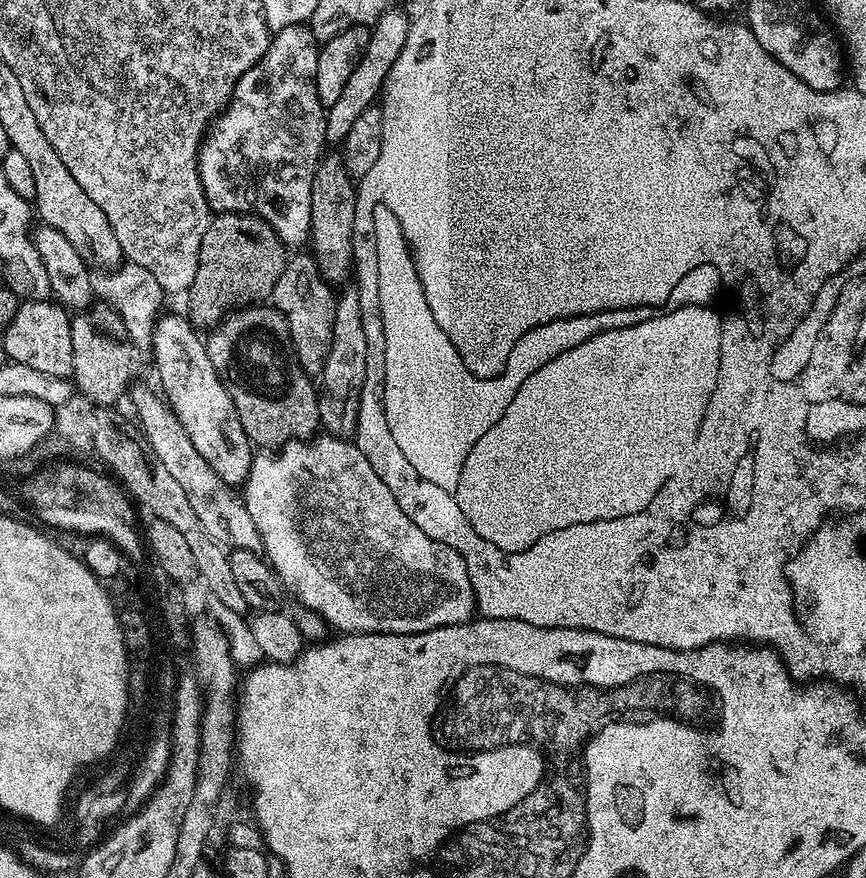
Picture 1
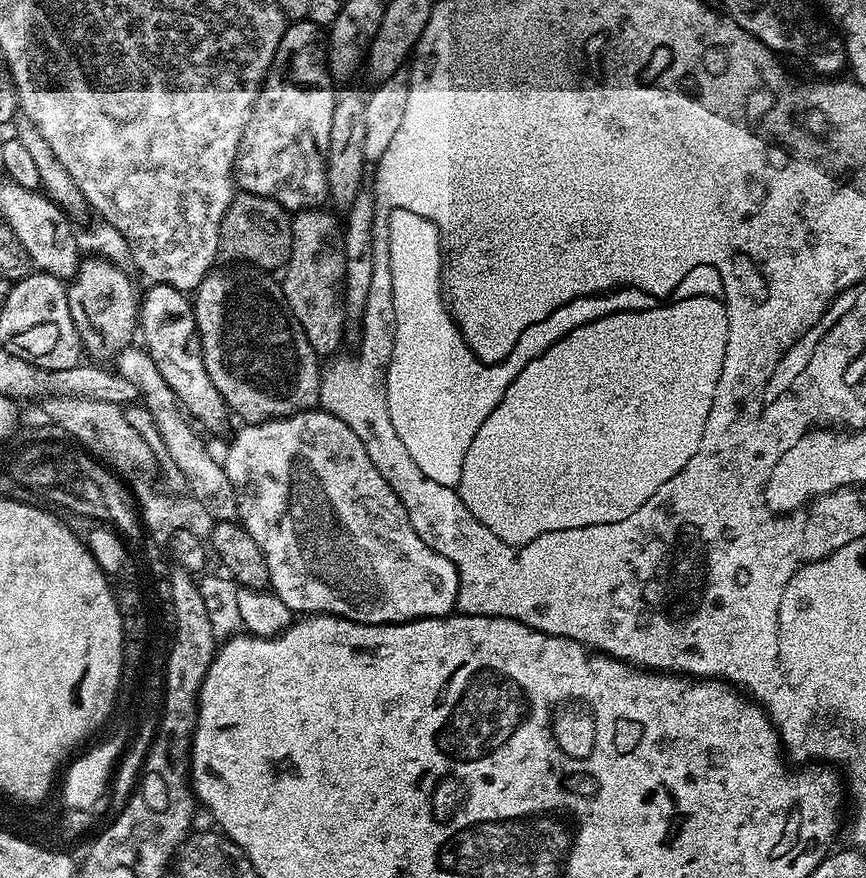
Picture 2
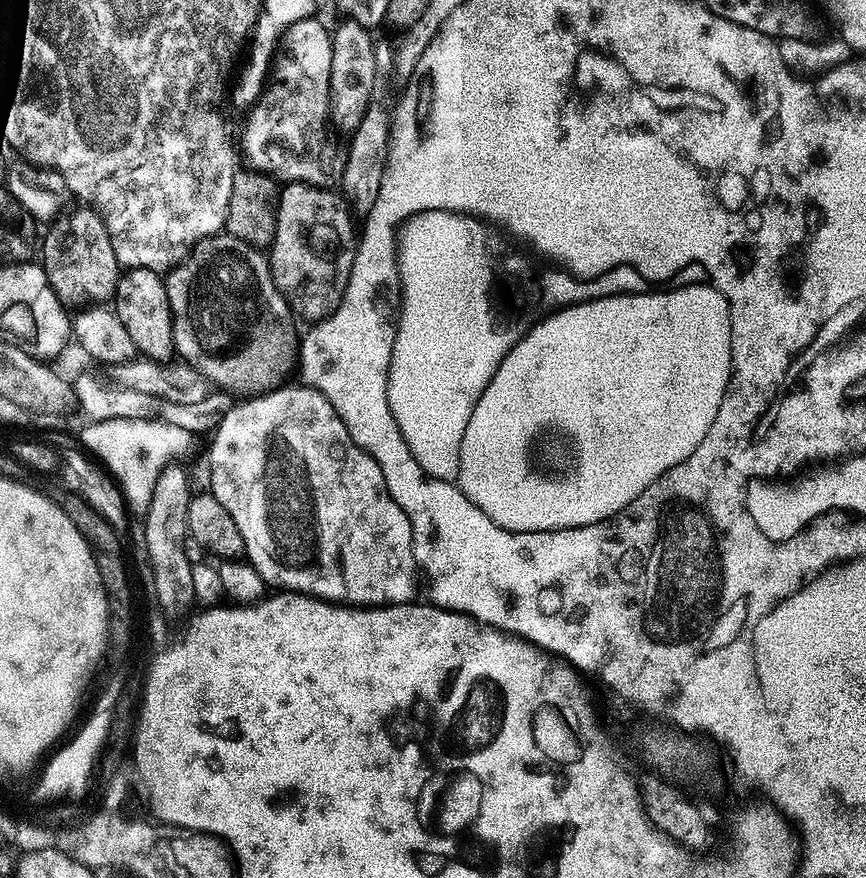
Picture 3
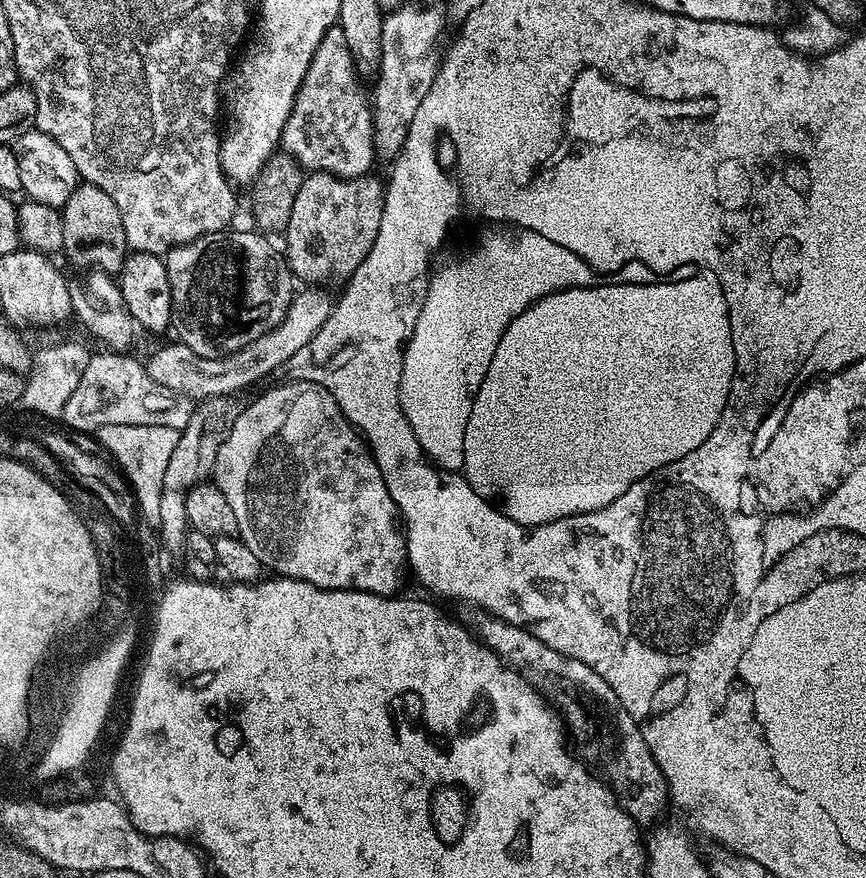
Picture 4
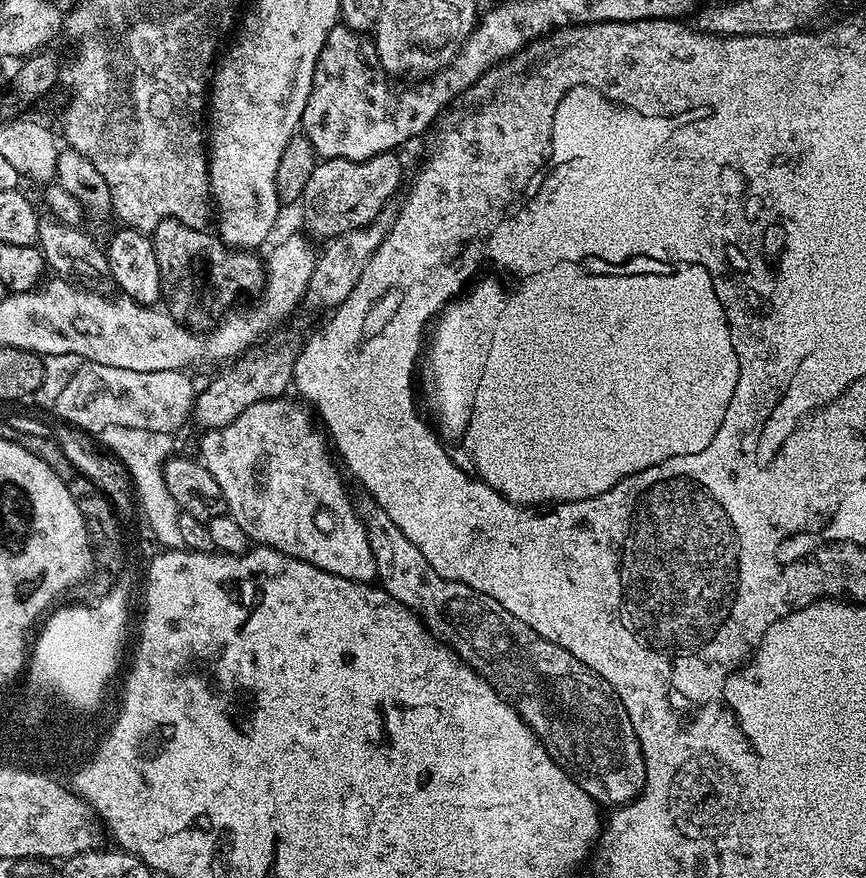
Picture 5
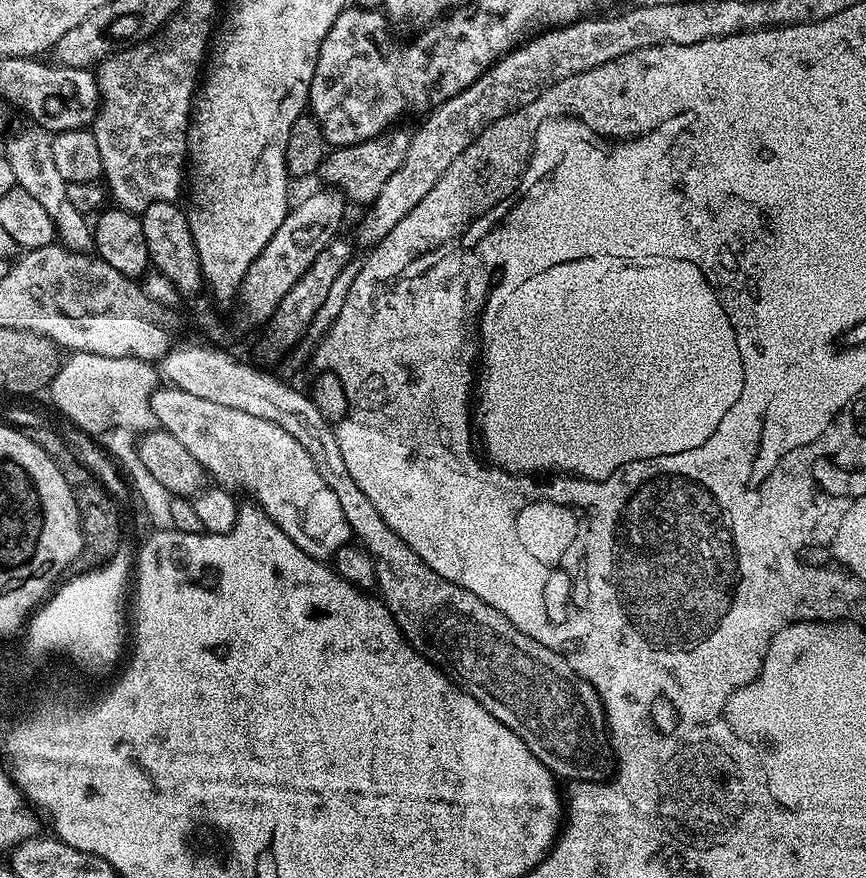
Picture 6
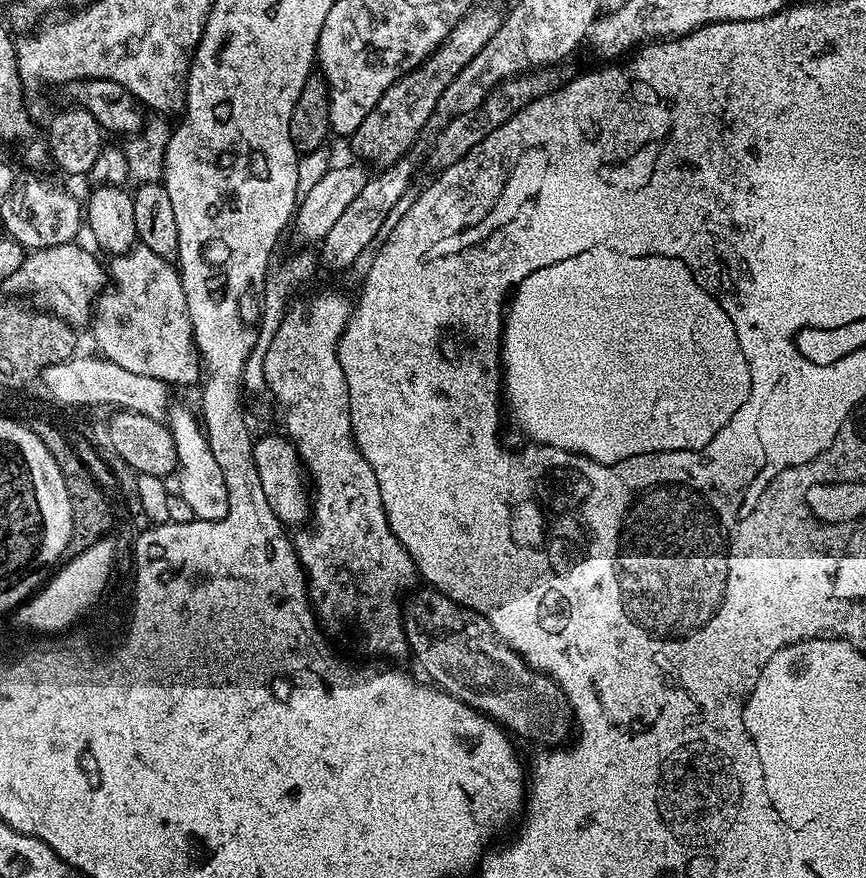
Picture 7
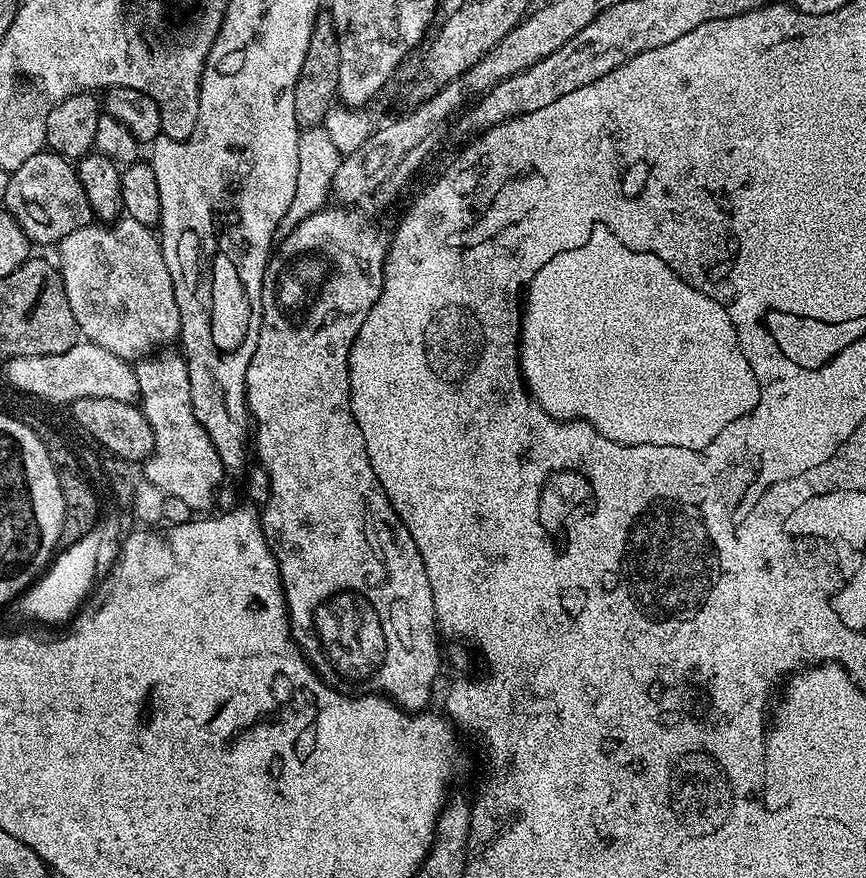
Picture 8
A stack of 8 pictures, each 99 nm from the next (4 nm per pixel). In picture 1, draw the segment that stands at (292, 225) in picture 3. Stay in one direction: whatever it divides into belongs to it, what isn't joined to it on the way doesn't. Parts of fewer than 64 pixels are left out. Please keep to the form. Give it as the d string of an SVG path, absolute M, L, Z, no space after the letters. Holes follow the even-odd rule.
M296 254L289 259L288 265L284 267L282 278L278 278L278 282L274 286L270 300L275 307L279 308L280 311L284 313L286 322L290 326L292 346L296 350L296 356L300 359L300 364L304 368L304 371L309 374L320 374L327 360L327 355L330 354L330 344L334 335L335 308L338 296L334 291L333 285L326 283L322 278L322 274L316 265L315 255L300 255L304 254Z

